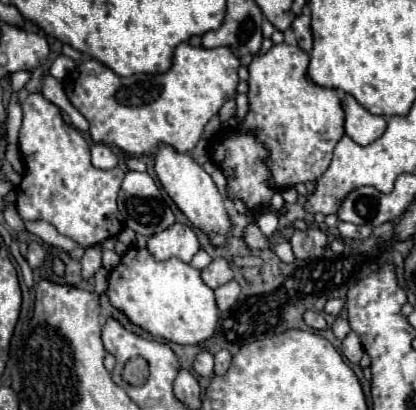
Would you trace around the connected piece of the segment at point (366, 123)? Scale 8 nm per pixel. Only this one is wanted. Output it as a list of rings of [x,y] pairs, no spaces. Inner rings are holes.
[[[346,95],[342,99],[342,107],[346,113],[344,131],[358,145],[368,145],[384,133],[384,129],[386,129],[384,117],[368,113],[352,95]]]

